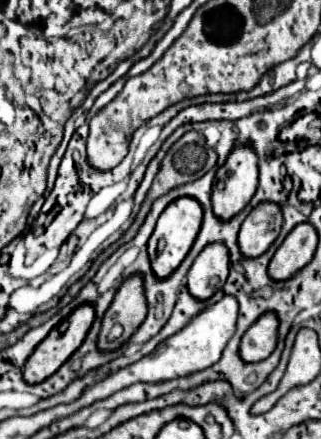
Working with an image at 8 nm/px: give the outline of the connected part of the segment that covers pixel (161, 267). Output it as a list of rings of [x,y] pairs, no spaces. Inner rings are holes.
[[[181,197],[181,199],[173,201],[161,213],[161,217],[157,219],[155,231],[153,231],[153,235],[149,237],[149,243],[147,243],[147,251],[149,251],[149,261],[151,261],[151,267],[153,267],[153,273],[159,279],[167,279],[181,265],[181,261],[189,253],[189,249],[191,249],[191,245],[193,245],[193,241],[195,241],[195,237],[199,233],[201,219],[203,219],[203,209],[191,197]]]

